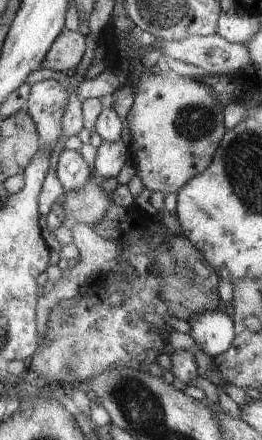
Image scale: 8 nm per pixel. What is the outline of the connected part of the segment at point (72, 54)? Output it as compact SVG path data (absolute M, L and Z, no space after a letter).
M64 29L64 32L53 42L43 66L52 70L67 71L76 68L85 52L85 36L80 32Z

